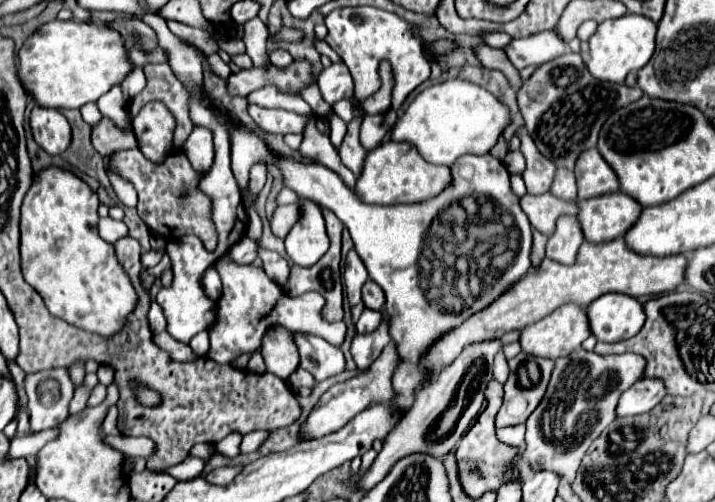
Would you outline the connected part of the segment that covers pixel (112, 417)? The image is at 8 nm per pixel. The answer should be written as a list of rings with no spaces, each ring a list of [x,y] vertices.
[[[115,406],[107,412],[107,418],[103,422],[103,434],[107,434],[107,436],[123,436],[119,432],[119,426],[117,426],[117,408]]]

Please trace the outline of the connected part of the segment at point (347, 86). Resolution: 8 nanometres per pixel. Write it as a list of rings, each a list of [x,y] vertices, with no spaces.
[[[335,62],[324,68],[317,76],[317,84],[328,104],[334,104],[339,100],[353,100],[355,106],[359,106],[359,100],[353,92],[351,72],[347,72],[347,66],[343,62]]]

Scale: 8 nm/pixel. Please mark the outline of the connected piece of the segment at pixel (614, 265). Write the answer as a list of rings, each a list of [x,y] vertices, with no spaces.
[[[615,238],[611,242],[601,242],[601,244],[583,242],[575,264],[563,266],[559,262],[543,258],[539,266],[533,266],[531,272],[527,272],[527,276],[519,280],[519,284],[511,284],[511,288],[507,288],[507,292],[503,292],[503,296],[499,296],[495,304],[489,304],[487,308],[483,308],[483,312],[475,312],[471,320],[463,322],[459,328],[451,328],[447,336],[435,340],[435,344],[427,350],[427,356],[423,356],[423,364],[427,364],[431,372],[439,376],[439,372],[447,368],[459,356],[459,352],[467,348],[467,344],[497,340],[511,330],[523,330],[539,322],[543,316],[551,314],[555,308],[563,304],[577,304],[585,308],[599,296],[609,292],[619,292],[633,298],[673,292],[683,282],[685,266],[687,266],[687,258],[683,254],[667,256],[667,258],[639,256],[625,246],[623,238]]]

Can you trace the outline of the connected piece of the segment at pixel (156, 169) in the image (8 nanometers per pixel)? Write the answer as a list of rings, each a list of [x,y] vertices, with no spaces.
[[[139,148],[133,150],[117,150],[109,156],[109,170],[127,182],[131,182],[139,194],[137,212],[139,218],[145,222],[145,226],[165,238],[165,240],[177,240],[187,234],[199,236],[209,250],[215,246],[215,228],[211,224],[211,202],[209,198],[197,190],[201,174],[193,170],[187,156],[179,150],[165,158],[163,164],[155,164],[143,156]]]

